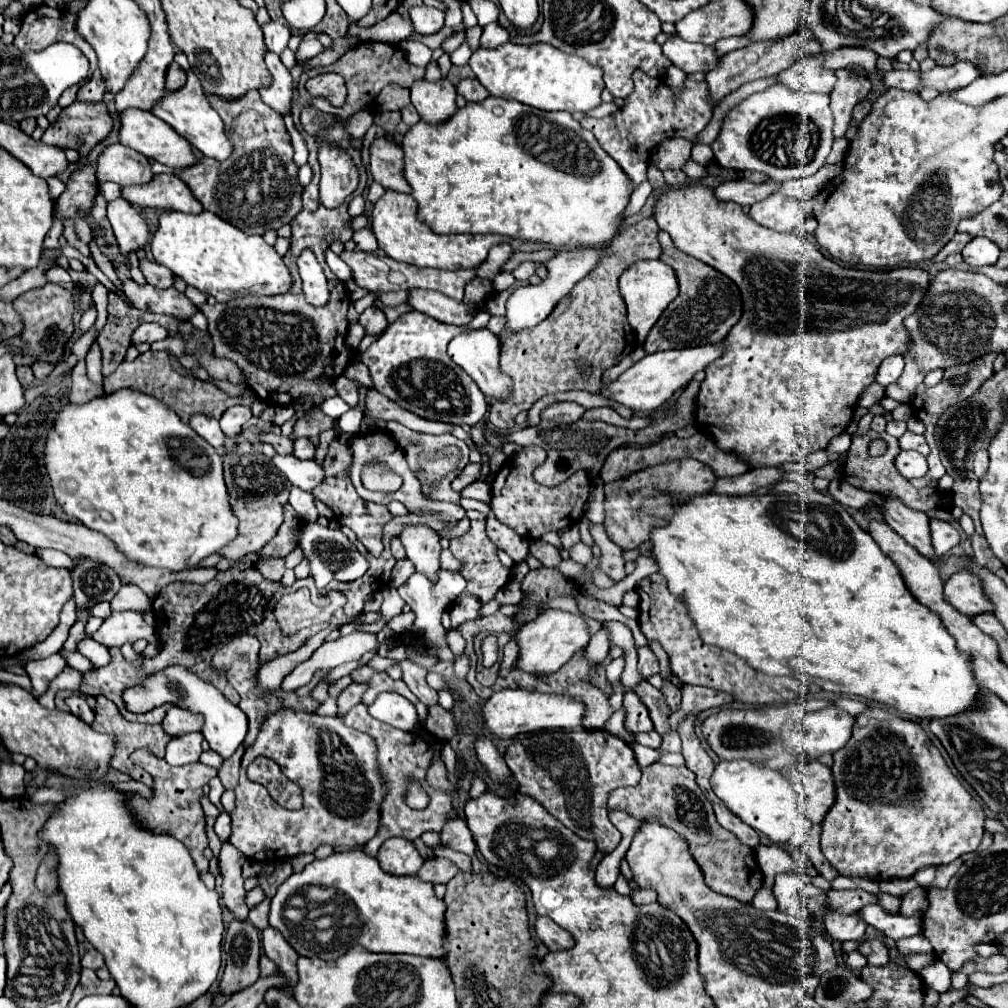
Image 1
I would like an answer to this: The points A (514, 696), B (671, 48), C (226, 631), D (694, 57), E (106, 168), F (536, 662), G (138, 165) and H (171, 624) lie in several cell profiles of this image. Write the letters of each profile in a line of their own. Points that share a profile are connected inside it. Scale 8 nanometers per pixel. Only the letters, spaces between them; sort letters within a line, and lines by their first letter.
A
B D
C H
E G
F

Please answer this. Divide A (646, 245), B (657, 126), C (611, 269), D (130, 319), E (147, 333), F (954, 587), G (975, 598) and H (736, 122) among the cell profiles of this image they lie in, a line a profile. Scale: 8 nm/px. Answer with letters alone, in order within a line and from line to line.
A C
B
D
E
F G
H

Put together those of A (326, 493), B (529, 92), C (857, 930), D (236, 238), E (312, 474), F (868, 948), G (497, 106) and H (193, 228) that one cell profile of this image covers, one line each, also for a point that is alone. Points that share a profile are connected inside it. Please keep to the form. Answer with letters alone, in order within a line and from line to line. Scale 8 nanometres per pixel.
A
B
C
D H
E
F
G

